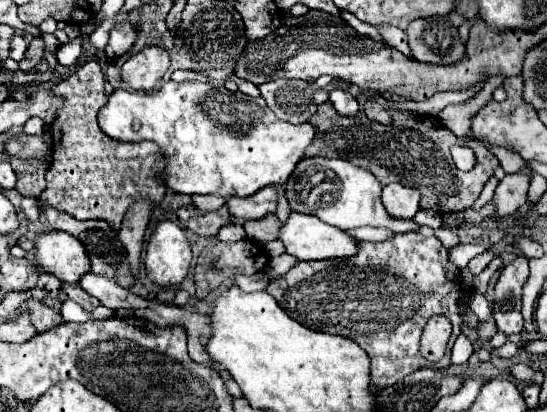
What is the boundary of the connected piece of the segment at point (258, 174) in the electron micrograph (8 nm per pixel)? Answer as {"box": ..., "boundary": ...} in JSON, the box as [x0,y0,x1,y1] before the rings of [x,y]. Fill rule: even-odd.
{"box":[98,81,316,197],"boundary":[[[166,81],[156,93],[136,93],[116,89],[98,115],[100,129],[124,143],[154,141],[166,153],[166,187],[184,195],[220,195],[220,197],[248,197],[266,185],[284,185],[292,175],[298,161],[304,159],[306,147],[312,143],[316,131],[312,123],[292,125],[276,119],[274,111],[262,97],[248,97],[244,93],[232,93],[226,87],[212,83]]]}

